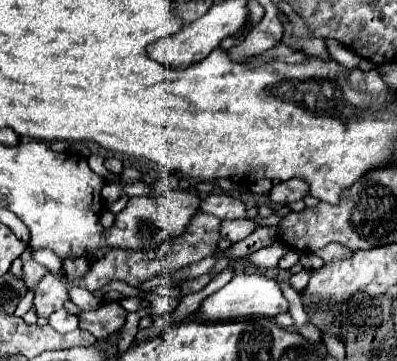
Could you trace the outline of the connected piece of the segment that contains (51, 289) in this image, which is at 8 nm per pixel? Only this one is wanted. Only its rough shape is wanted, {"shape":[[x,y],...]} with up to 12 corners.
{"shape":[[47,273],[35,287],[35,311],[49,317],[67,301],[63,279]]}

